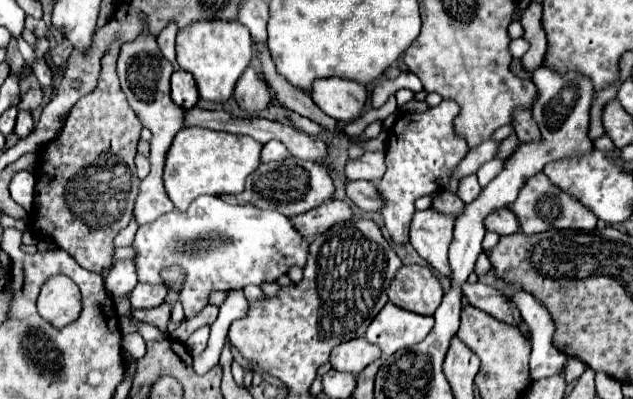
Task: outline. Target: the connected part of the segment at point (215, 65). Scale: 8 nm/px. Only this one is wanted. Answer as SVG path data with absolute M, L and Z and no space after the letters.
M196 21L178 31L176 61L184 71L190 71L198 83L200 99L226 103L234 91L236 81L248 67L254 55L248 29L238 21Z

